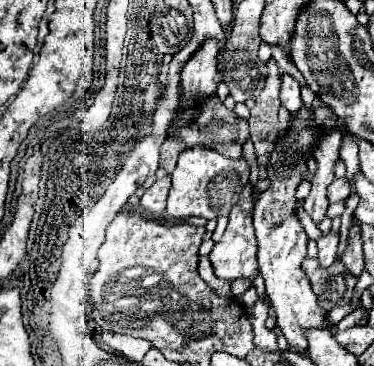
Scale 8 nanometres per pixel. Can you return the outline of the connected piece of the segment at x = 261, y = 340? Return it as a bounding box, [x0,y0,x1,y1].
[254,323,278,350]

